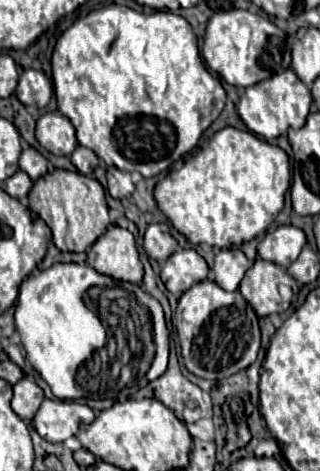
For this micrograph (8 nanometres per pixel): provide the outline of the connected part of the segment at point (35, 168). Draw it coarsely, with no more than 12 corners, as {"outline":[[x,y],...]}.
{"outline":[[34,147],[20,155],[20,169],[32,181],[48,173],[50,165]]}

